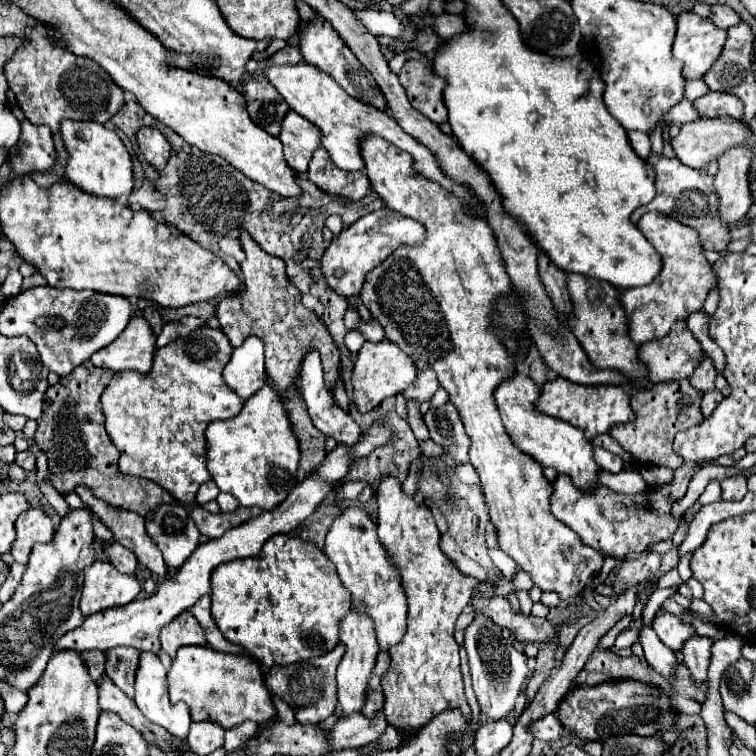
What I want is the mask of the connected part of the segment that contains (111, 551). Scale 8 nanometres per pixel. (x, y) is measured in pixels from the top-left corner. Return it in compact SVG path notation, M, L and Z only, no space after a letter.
M114 542L114 544L106 544L104 552L106 552L108 560L116 566L118 572L122 572L122 574L134 574L136 572L138 560L136 560L136 554L132 550Z

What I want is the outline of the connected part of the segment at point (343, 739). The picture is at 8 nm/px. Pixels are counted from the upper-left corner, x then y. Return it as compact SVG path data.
M378 712L372 720L368 720L364 714L344 716L330 730L330 754L344 748L366 746L374 742L386 730L386 726L388 722L382 712Z

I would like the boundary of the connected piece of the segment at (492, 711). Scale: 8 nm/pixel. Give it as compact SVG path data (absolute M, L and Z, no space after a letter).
M476 614L474 622L466 628L464 646L468 652L468 666L470 666L474 694L476 694L482 714L492 722L504 718L510 710L514 710L520 688L522 688L524 680L528 678L528 666L526 666L524 652L516 650L502 636L500 626L496 626L494 622L490 622L488 618L484 618L480 614Z

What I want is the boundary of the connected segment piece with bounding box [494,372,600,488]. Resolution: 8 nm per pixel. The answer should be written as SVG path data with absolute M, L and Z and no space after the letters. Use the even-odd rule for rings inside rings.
M514 372L510 378L506 378L496 388L496 394L494 394L496 406L498 406L498 412L502 416L502 422L504 422L504 428L508 432L510 440L524 454L528 454L542 466L552 466L558 472L572 476L572 480L582 488L592 488L598 482L596 474L600 470L592 458L592 444L584 438L582 430L578 430L558 418L550 418L546 414L536 412L534 404L538 400L538 396L540 396L540 390L536 388L536 384L520 372Z

